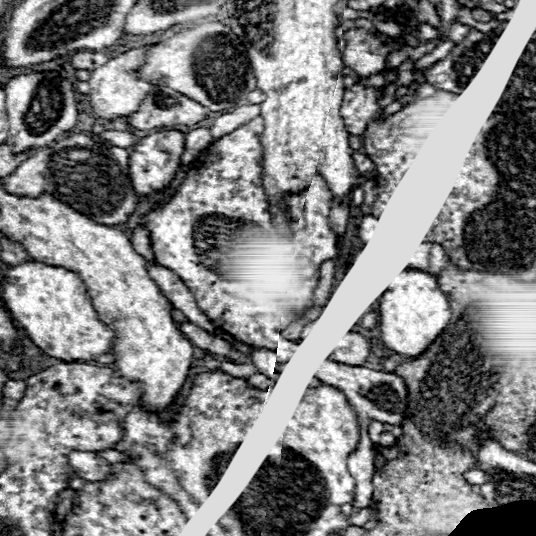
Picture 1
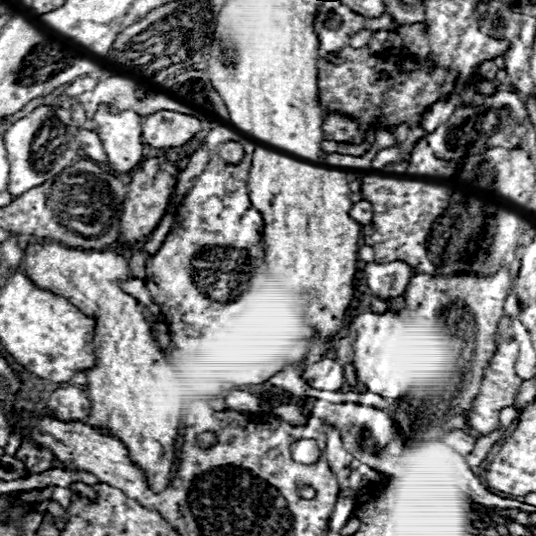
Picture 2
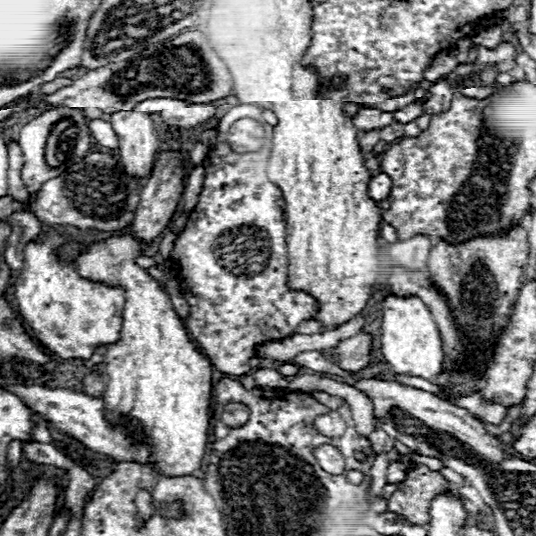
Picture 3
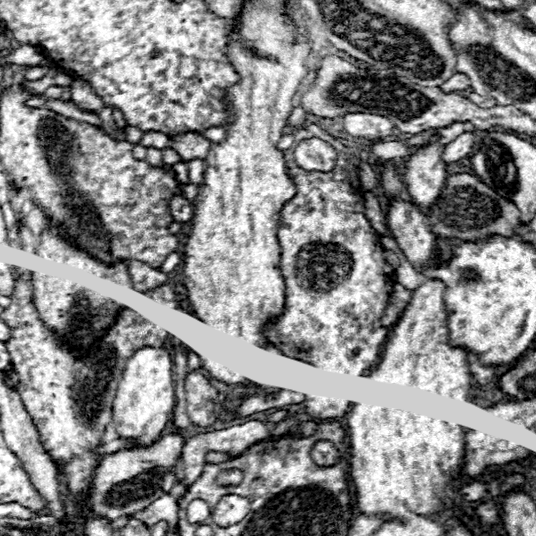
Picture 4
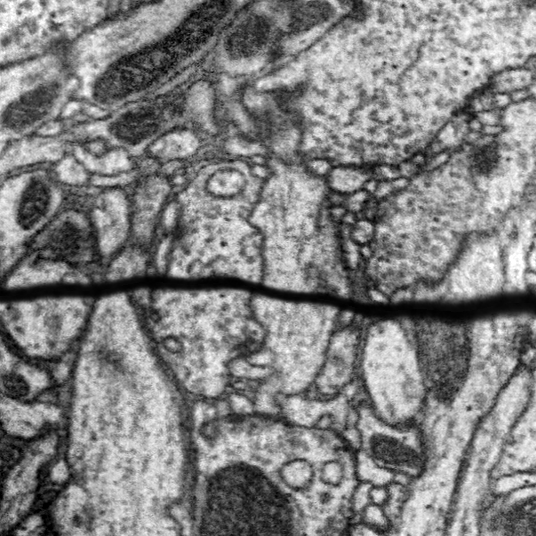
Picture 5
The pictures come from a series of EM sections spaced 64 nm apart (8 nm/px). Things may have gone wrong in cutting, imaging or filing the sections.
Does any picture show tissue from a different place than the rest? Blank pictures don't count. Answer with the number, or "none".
none

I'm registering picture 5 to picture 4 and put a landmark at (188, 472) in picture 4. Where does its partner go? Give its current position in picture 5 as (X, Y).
(339, 434)

